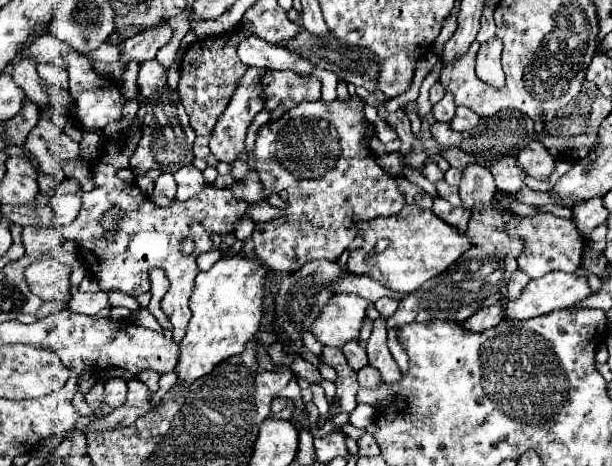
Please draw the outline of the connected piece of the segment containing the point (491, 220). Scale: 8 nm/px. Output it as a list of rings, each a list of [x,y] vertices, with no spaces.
[[[499,202],[489,206],[477,204],[475,214],[469,220],[467,238],[471,240],[473,248],[469,248],[455,264],[451,264],[443,274],[427,280],[421,288],[407,294],[393,316],[387,318],[387,326],[403,326],[411,322],[433,322],[433,320],[447,320],[461,324],[477,310],[497,304],[507,296],[507,280],[517,270],[517,256],[523,250],[523,242],[517,238],[509,238],[503,228],[515,216],[513,212],[505,210]]]

